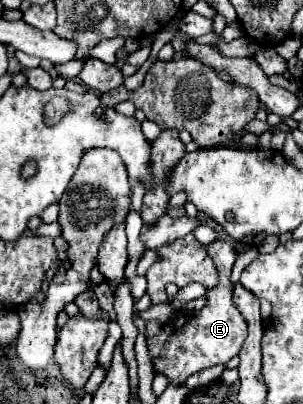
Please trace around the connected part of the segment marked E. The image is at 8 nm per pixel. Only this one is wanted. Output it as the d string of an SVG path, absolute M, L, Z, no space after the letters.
M212 241L206 245L208 255L214 259L214 265L218 265L220 283L218 287L210 289L206 293L206 305L200 309L200 313L182 315L182 319L188 319L182 327L178 327L174 321L162 325L160 333L146 339L148 353L154 365L154 373L162 373L168 377L168 383L180 385L184 383L192 373L198 373L202 369L214 367L214 365L226 365L232 357L238 355L240 345L244 343L246 333L246 321L240 315L238 307L232 301L232 283L230 283L230 269L236 261L236 249L226 241Z

